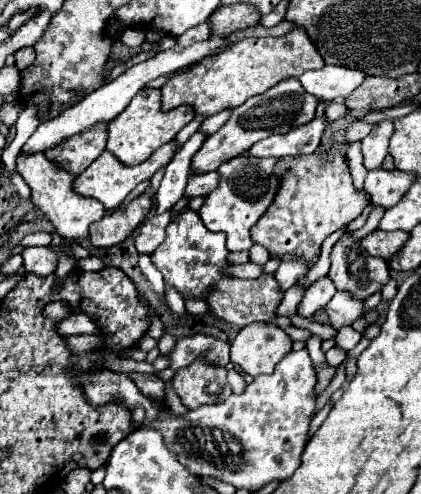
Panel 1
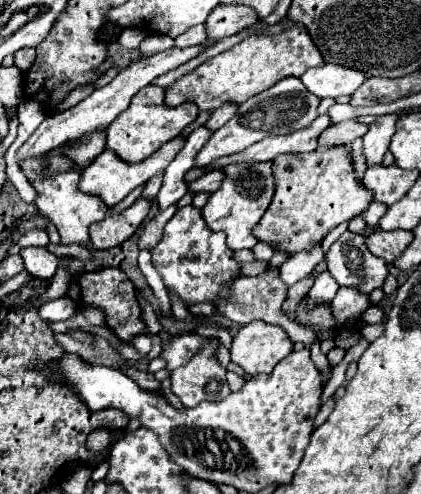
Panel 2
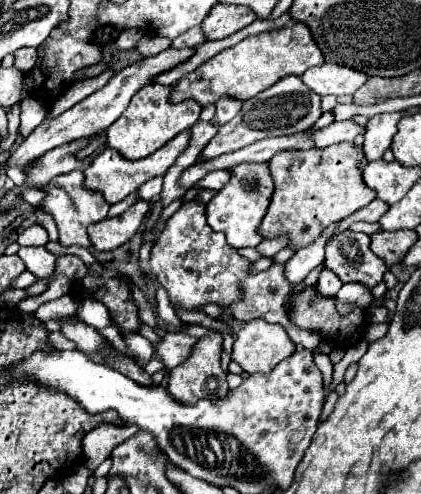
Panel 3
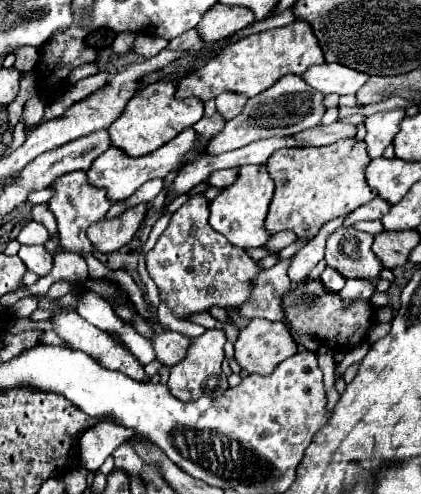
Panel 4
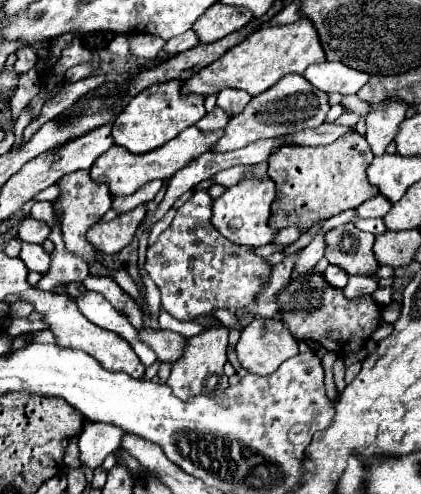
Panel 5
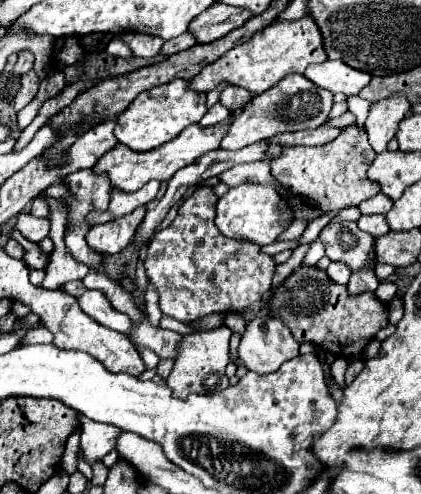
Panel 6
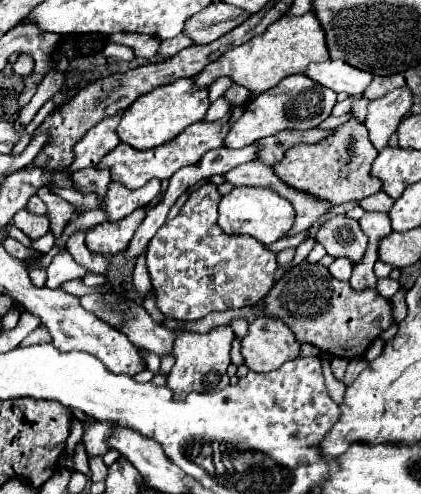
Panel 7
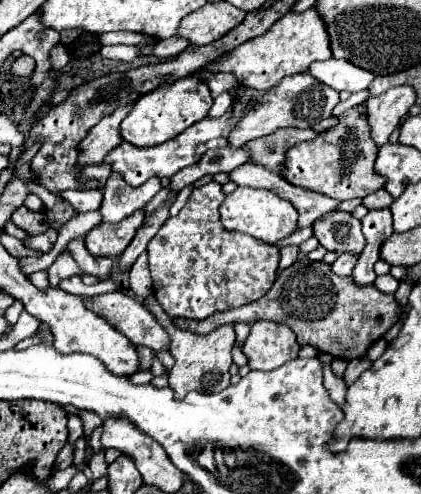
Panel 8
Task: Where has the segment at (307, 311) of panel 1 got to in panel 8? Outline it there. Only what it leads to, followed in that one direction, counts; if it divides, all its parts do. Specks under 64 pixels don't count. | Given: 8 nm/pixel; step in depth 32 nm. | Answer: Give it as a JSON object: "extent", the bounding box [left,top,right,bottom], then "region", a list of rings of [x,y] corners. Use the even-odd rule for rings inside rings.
{"extent":[332,252,358,276],"region":[[[344,252],[338,256],[338,260],[332,264],[332,270],[340,276],[350,276],[352,274],[352,268],[356,266],[356,260],[358,256],[356,254],[350,254],[350,252]]]}

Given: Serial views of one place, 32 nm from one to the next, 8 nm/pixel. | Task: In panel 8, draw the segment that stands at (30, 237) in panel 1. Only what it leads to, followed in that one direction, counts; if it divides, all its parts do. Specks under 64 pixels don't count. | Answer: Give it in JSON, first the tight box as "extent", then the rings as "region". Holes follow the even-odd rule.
{"extent":[12,206,48,234],"region":[[[20,206],[14,210],[16,214],[12,214],[12,222],[22,228],[28,234],[42,234],[48,230],[48,222],[46,216],[42,212],[32,212],[26,206]]]}

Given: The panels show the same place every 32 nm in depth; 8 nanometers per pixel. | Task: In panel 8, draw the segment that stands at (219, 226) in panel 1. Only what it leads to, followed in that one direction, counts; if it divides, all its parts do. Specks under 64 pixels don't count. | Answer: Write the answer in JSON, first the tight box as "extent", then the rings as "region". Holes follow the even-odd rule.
{"extent":[220,186,298,244],"region":[[[240,186],[232,194],[228,194],[220,208],[220,216],[222,216],[224,228],[250,234],[268,244],[276,244],[278,240],[288,238],[298,228],[298,210],[288,200],[276,196],[270,190],[250,188],[250,186]]]}

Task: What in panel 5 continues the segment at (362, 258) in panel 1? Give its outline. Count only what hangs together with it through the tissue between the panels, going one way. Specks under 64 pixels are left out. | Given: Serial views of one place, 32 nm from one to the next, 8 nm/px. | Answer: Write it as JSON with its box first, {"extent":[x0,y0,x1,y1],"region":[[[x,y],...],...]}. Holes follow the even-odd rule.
{"extent":[324,222,378,274],"region":[[[354,222],[344,224],[344,228],[332,228],[324,234],[326,258],[330,264],[340,264],[350,274],[374,274],[378,262],[372,254],[374,236],[362,232]]]}

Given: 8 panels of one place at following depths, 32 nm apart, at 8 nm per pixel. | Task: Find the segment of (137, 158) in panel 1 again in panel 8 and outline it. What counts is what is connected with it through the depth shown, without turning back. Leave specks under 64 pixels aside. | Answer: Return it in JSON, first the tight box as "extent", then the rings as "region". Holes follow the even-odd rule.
{"extent":[120,76,214,146],"region":[[[188,76],[188,78],[176,80],[176,84],[168,88],[158,88],[154,92],[144,94],[136,102],[136,108],[122,120],[120,132],[124,134],[124,140],[134,146],[156,146],[166,140],[172,140],[174,136],[182,134],[188,126],[206,118],[212,104],[214,100],[210,96],[206,82],[202,84],[198,76]]]}

